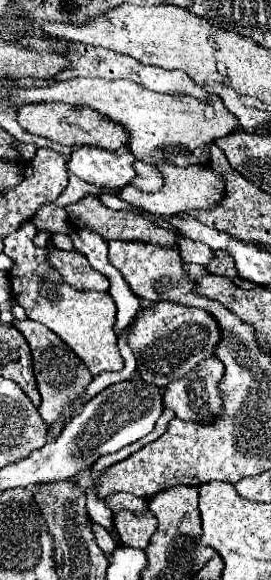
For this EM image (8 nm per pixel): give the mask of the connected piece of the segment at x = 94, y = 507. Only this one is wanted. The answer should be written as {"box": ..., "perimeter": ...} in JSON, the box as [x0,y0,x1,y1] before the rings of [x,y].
{"box":[86,488,114,533],"perimeter":[[[89,488],[86,492],[86,509],[93,522],[103,526],[108,533],[112,533],[112,531],[114,531],[112,511],[106,507],[104,499],[97,497],[93,488]]]}

